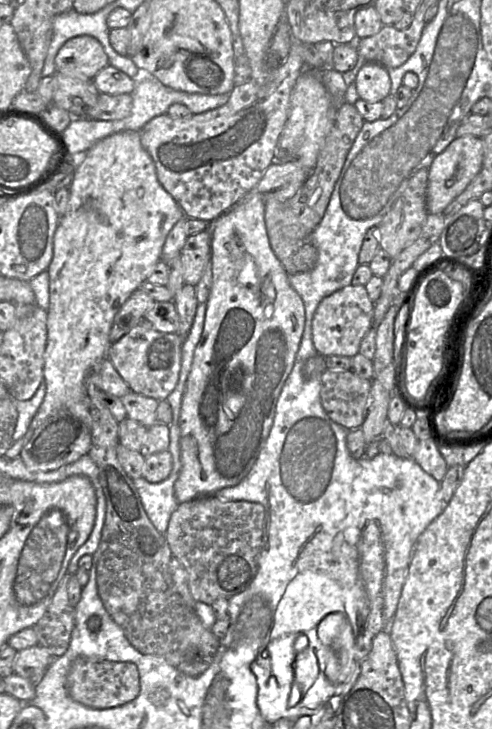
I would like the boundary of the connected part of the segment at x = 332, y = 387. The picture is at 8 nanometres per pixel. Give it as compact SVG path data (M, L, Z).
M329 370L322 374L320 399L328 417L346 430L361 428L369 403L371 380L356 375L352 370Z

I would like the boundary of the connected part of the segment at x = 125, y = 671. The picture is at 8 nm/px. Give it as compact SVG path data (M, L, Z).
M77 657L71 664L66 680L69 696L76 702L95 709L121 706L137 697L140 677L132 662L114 662L103 658Z

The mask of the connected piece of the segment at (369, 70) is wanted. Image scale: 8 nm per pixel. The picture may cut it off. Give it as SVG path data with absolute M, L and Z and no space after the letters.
M365 62L353 83L358 97L367 102L382 102L390 93L389 72L376 62Z

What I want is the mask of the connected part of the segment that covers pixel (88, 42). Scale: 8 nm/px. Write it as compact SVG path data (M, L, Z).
M79 35L67 40L57 52L54 63L56 72L82 79L93 79L109 65L102 45L89 35Z

